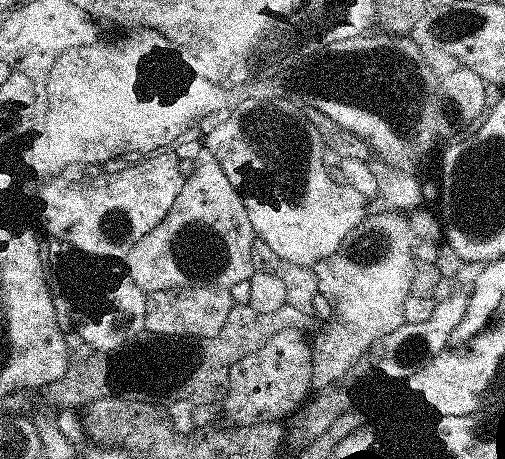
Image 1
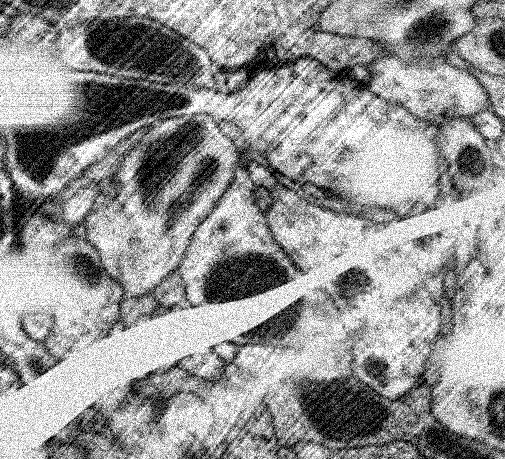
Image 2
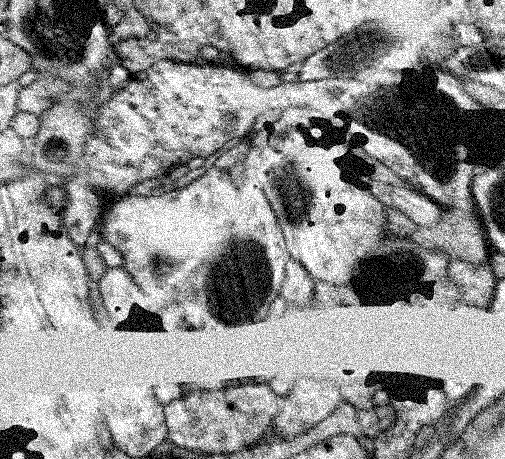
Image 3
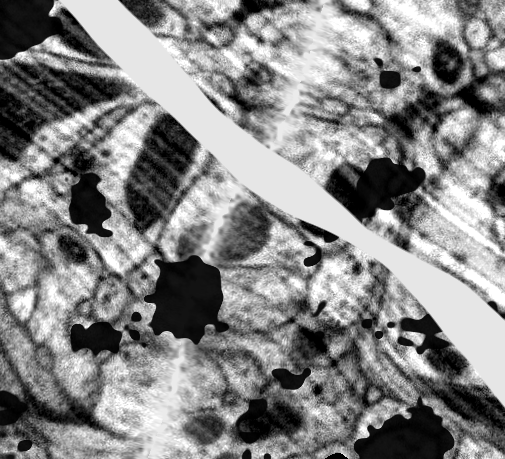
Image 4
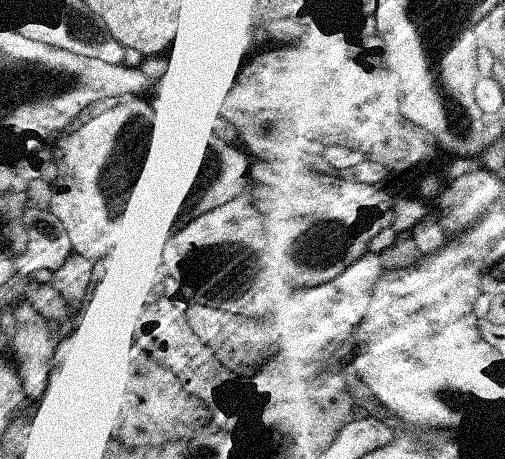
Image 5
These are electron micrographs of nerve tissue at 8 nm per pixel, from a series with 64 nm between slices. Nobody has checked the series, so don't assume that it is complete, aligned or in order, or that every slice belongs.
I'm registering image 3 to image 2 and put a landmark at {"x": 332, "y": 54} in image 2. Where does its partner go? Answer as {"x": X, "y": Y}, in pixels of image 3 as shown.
{"x": 134, "y": 56}

